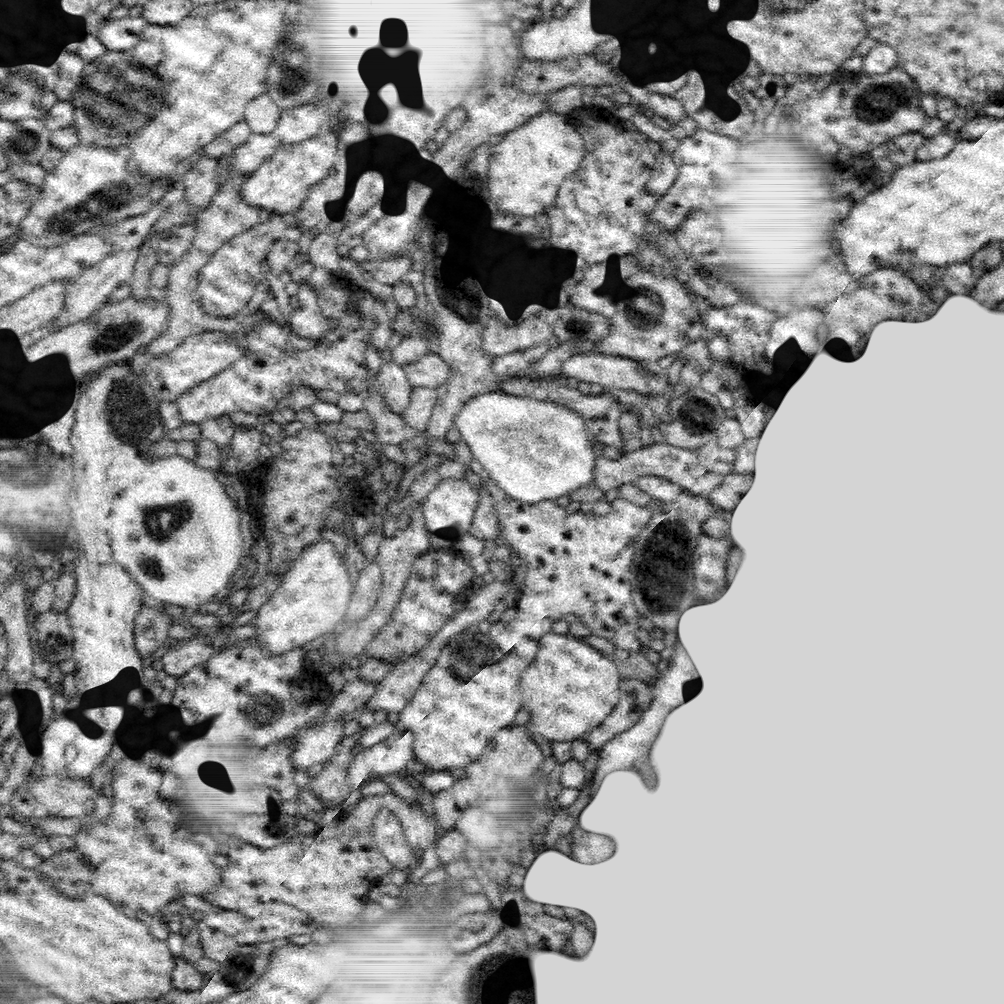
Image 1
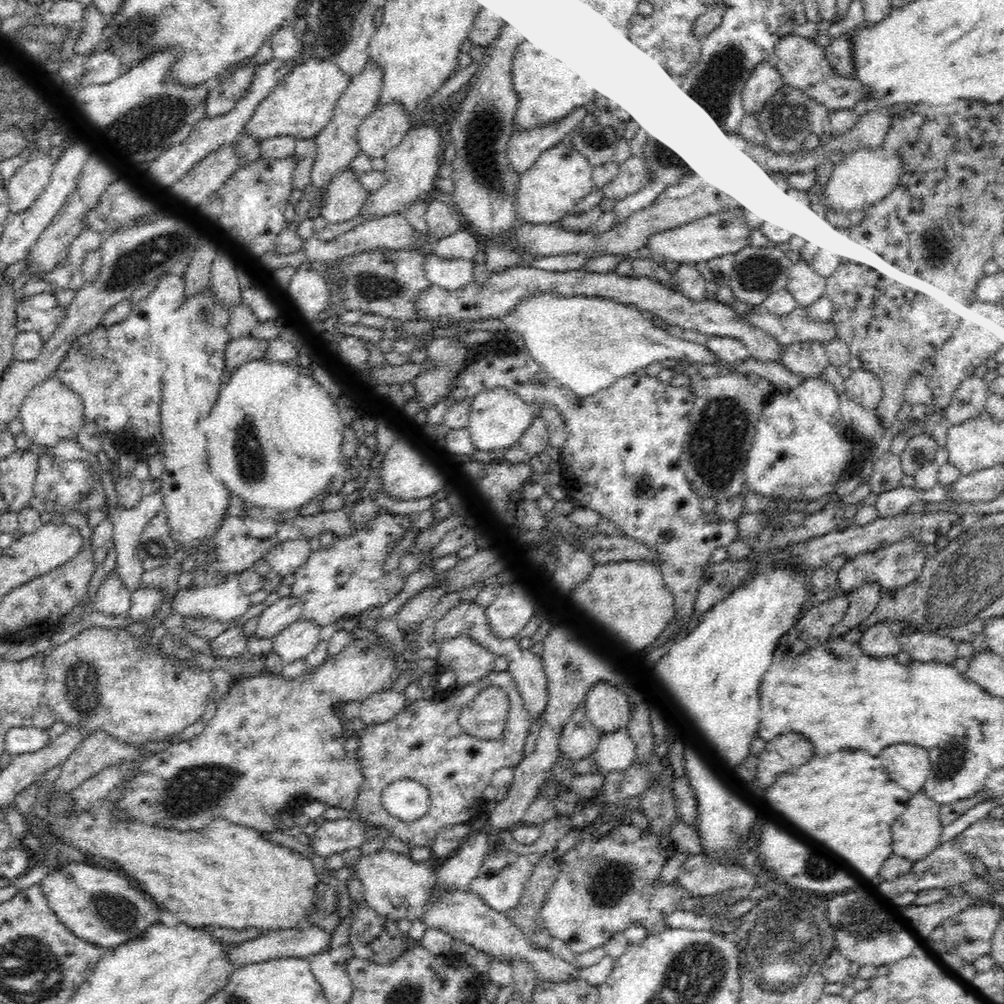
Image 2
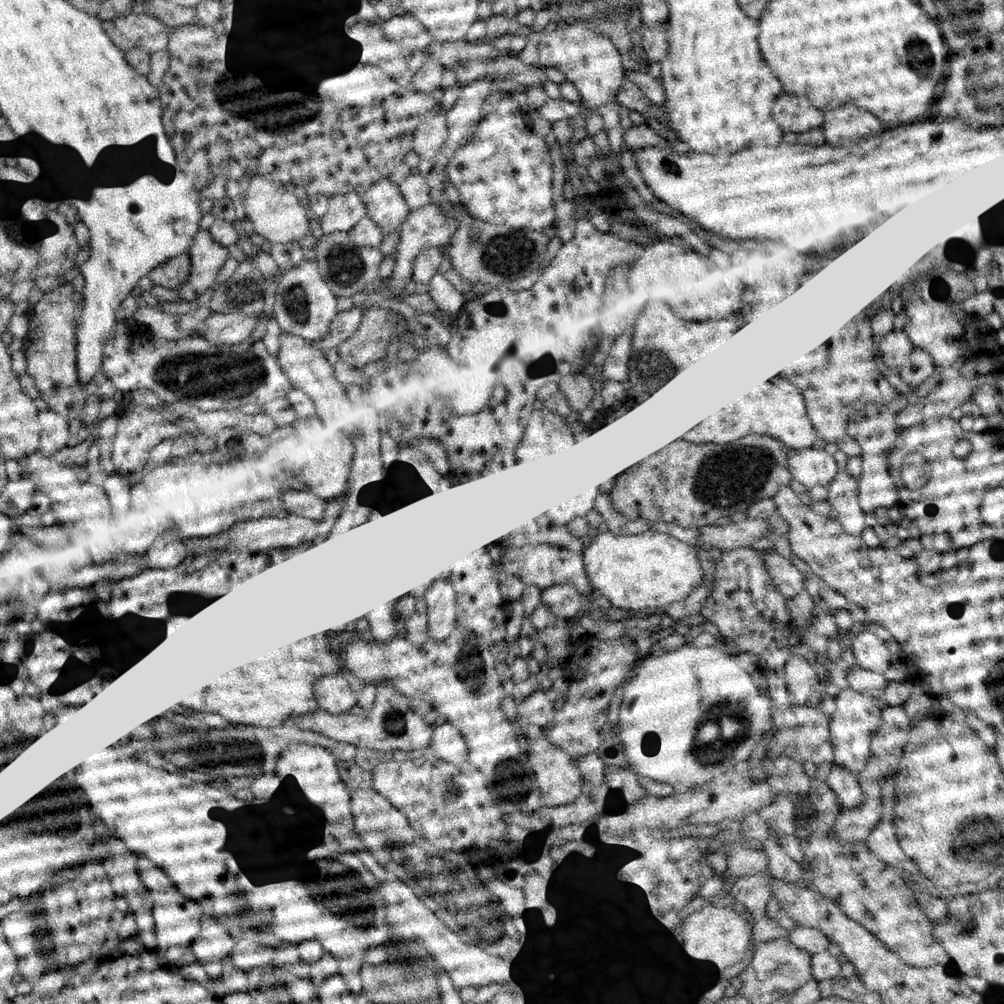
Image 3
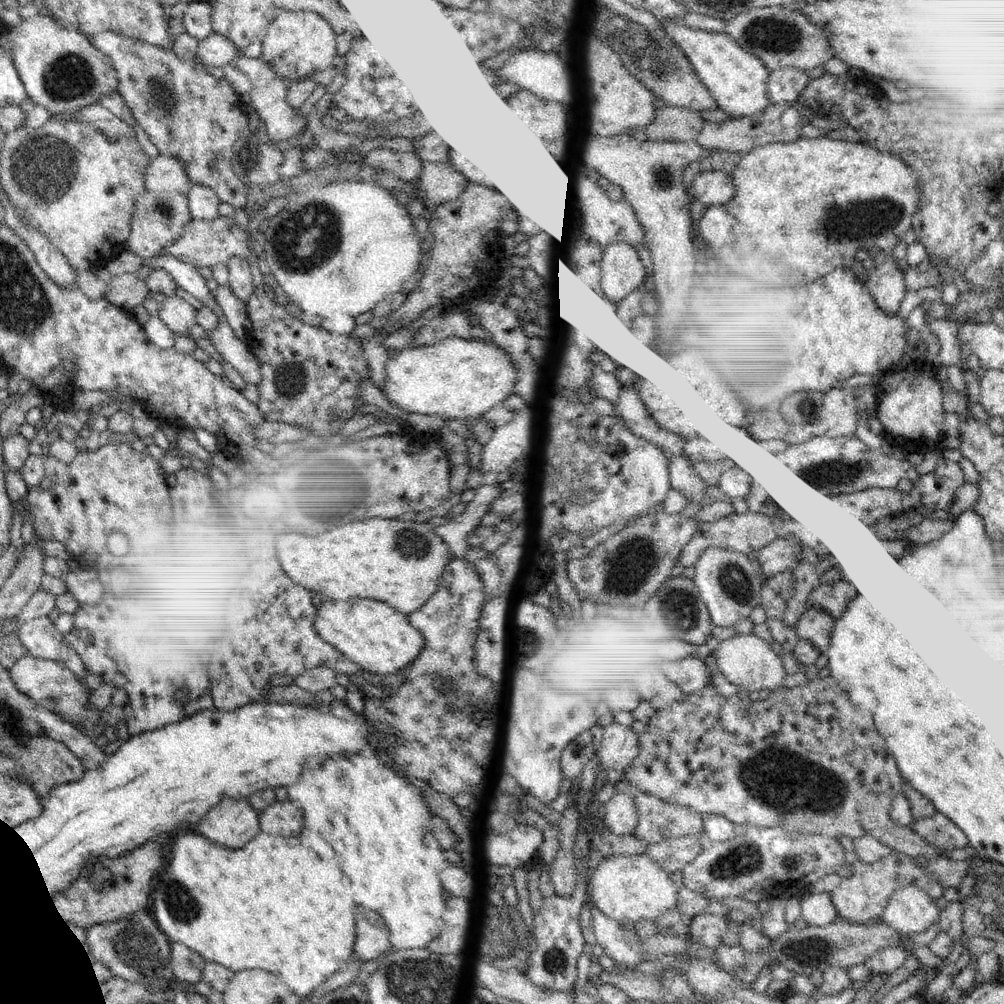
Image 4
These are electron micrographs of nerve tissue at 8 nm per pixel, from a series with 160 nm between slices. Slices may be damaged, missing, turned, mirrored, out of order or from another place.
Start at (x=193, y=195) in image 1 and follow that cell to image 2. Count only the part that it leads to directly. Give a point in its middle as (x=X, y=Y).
(x=226, y=90)

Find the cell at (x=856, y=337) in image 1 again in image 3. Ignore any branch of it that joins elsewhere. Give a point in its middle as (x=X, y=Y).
(x=272, y=208)

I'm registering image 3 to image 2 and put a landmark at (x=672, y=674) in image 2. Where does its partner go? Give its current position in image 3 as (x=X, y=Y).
(x=719, y=225)

